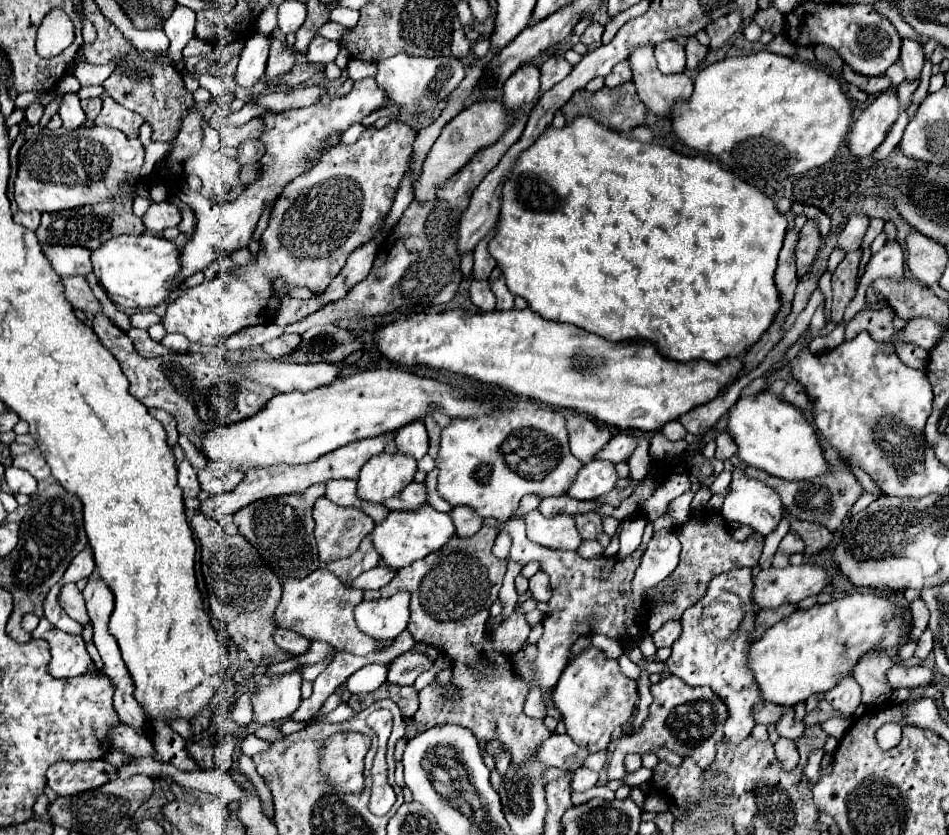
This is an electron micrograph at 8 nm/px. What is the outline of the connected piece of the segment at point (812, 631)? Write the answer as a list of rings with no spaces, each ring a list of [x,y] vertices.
[[[855,591],[825,605],[795,609],[789,617],[775,623],[751,645],[747,667],[759,685],[763,701],[777,705],[805,703],[813,693],[833,689],[869,649],[893,649],[905,637],[901,607],[875,593]]]

